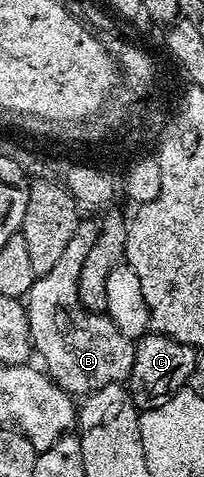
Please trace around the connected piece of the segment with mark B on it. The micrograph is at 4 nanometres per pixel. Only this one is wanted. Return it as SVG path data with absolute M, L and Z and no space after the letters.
M81 220L54 268L37 276L26 295L32 349L40 353L48 377L73 396L90 395L106 384L127 383L135 362L136 342L122 336L107 313L93 313L80 302L79 273L96 243L97 231L96 222Z

